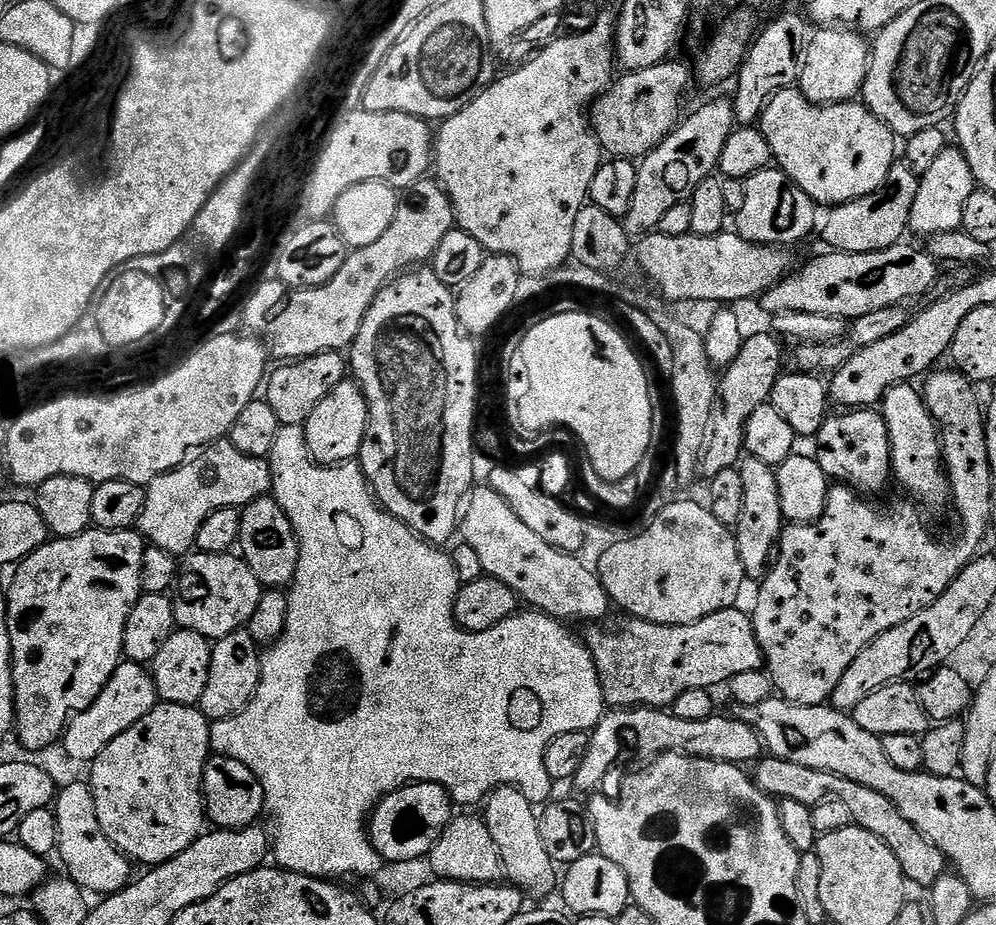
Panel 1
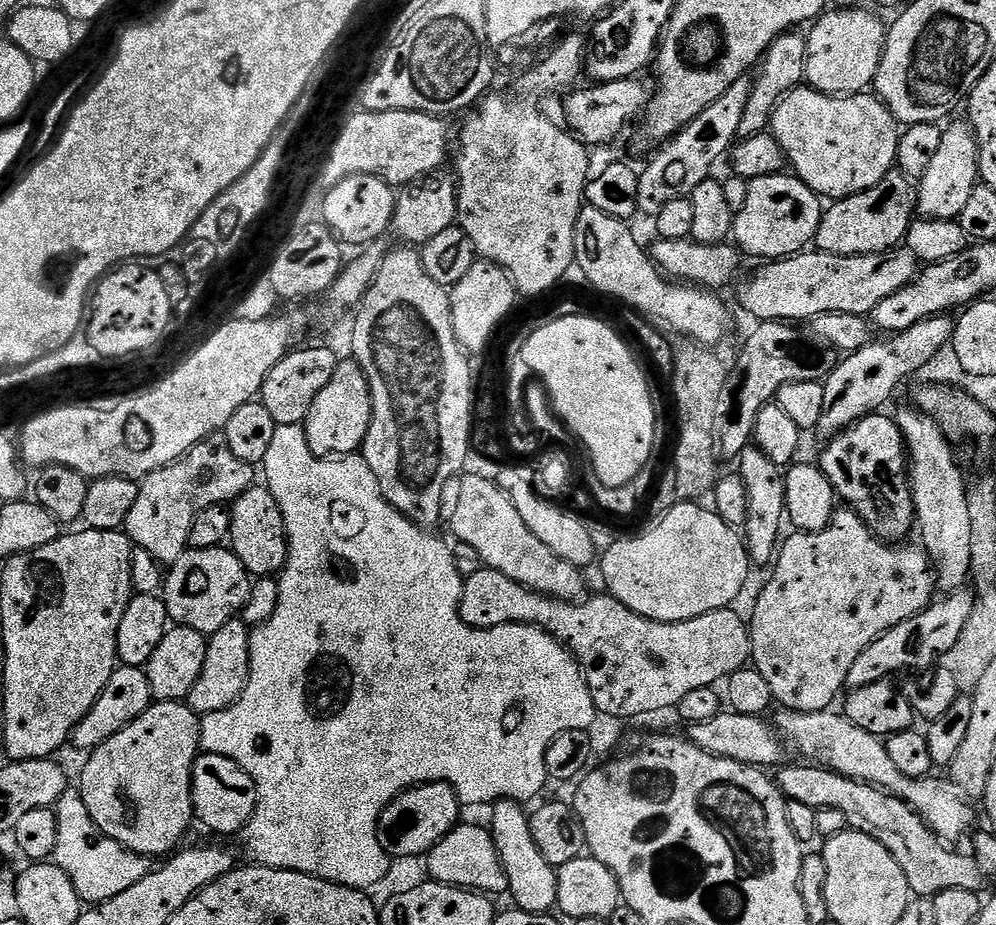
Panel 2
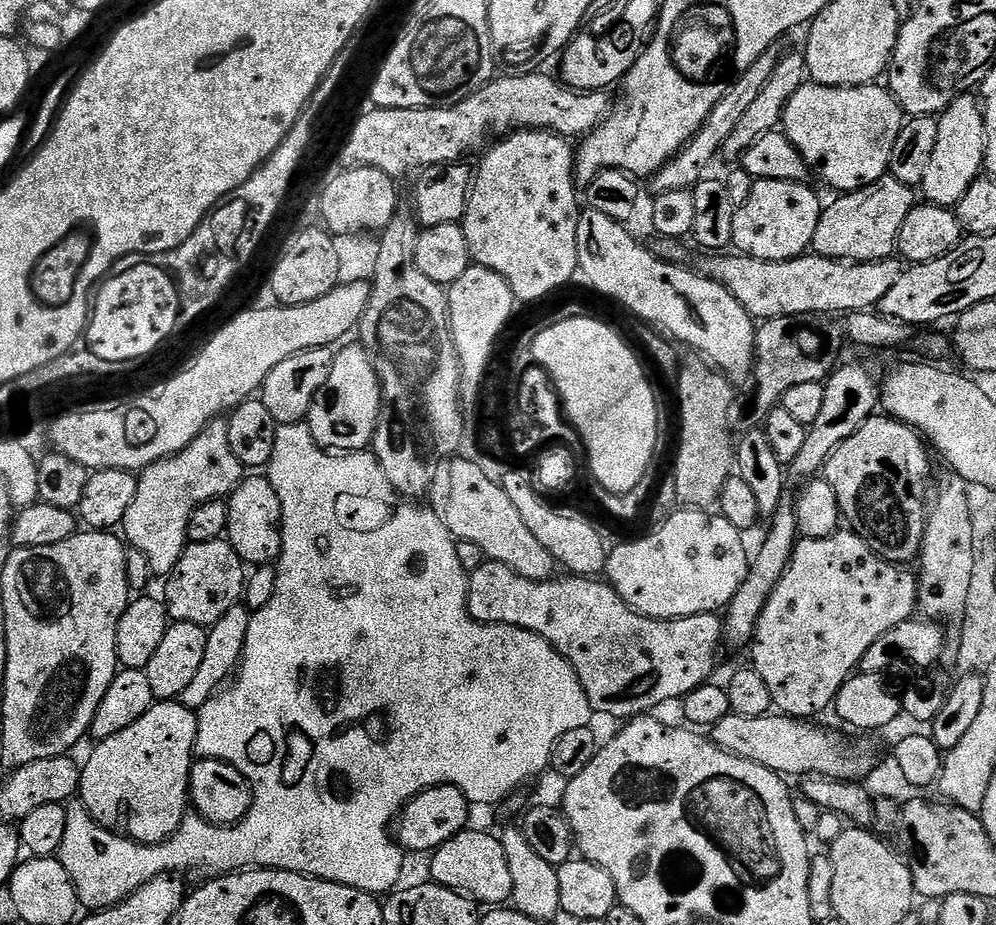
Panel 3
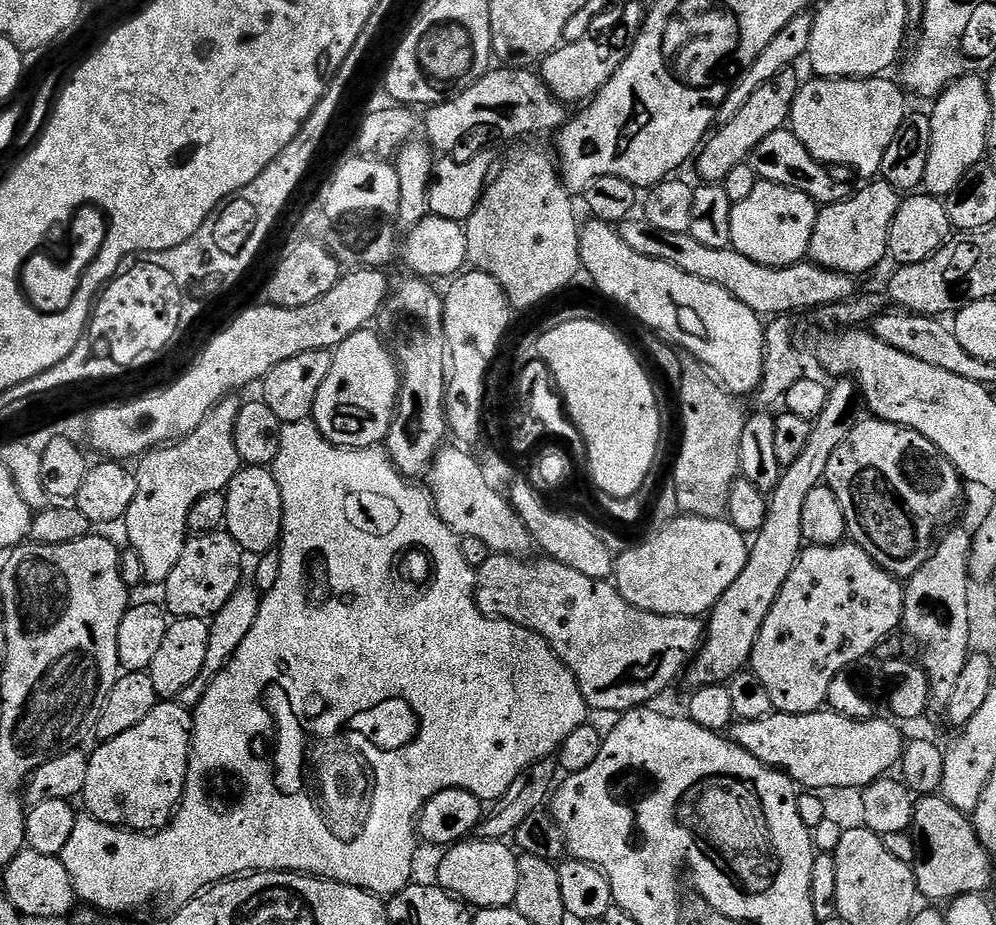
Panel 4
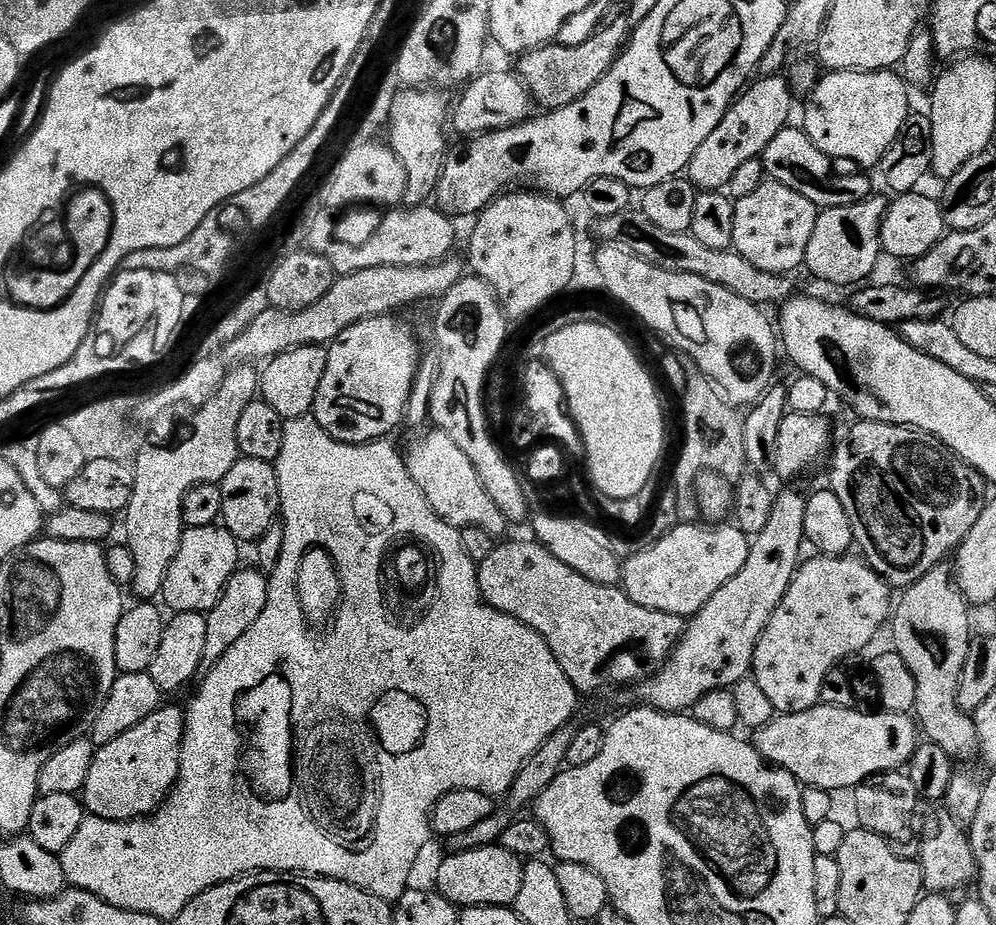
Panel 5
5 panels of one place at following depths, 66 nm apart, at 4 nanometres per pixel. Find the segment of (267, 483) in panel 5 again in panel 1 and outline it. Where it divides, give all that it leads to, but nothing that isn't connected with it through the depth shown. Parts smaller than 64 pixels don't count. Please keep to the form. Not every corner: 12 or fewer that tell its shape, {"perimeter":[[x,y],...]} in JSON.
{"perimeter":[[271,495],[240,514],[239,555],[268,590],[291,585],[298,538]]}

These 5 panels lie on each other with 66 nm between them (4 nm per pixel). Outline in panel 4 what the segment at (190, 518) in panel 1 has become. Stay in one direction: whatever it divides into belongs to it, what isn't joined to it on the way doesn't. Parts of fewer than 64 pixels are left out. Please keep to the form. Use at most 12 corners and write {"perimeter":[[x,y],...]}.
{"perimeter":[[241,401],[135,465],[127,547],[150,585],[182,558],[190,506],[242,461]]}

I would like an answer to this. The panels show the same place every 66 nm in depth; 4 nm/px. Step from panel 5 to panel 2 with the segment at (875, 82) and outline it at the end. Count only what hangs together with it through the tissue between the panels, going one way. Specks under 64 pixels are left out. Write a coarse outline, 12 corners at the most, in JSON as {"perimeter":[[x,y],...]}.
{"perimeter":[[801,86],[770,131],[835,202],[893,171],[902,128],[875,94]]}

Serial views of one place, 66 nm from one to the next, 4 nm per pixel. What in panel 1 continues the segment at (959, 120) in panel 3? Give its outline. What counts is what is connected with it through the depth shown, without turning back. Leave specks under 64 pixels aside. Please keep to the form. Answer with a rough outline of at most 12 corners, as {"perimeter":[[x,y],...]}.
{"perimeter":[[959,147],[920,176],[909,229],[931,238],[960,228],[978,185]]}

